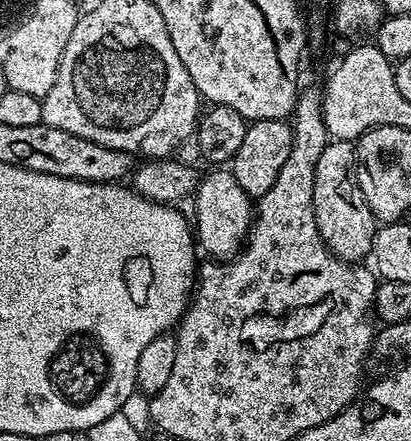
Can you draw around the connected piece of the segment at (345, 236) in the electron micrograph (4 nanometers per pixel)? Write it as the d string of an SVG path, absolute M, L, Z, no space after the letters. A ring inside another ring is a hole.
M331 139L324 146L316 162L312 202L320 238L324 238L333 256L347 262L362 262L365 256L367 259L373 253L376 221L368 202L364 202L364 190L360 190L354 169L354 144L351 141Z

